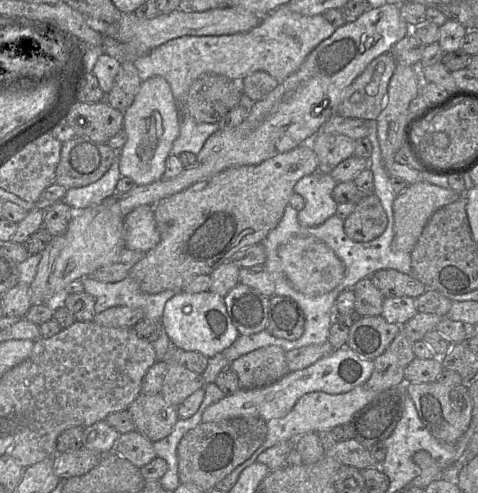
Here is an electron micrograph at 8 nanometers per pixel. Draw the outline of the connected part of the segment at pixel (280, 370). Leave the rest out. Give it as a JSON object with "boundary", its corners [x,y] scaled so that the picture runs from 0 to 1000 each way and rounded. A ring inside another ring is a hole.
{"boundary":[[[556,702],[517,716],[483,734],[479,746],[496,759],[502,783],[510,789],[554,785],[605,755],[598,714],[582,702]]]}

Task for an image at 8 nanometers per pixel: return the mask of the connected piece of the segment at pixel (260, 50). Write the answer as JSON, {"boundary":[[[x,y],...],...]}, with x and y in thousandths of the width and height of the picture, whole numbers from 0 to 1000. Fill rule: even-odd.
{"boundary":[[[586,12],[548,34],[544,49],[510,67],[458,73],[381,73],[360,79],[291,116],[278,126],[297,164],[320,154],[341,156],[356,172],[360,191],[372,215],[387,207],[402,168],[425,150],[454,150],[502,166],[517,152],[536,144],[554,144],[592,164],[630,134],[644,110],[676,81],[690,75],[703,57],[676,30],[638,32],[607,22],[598,12]]]}

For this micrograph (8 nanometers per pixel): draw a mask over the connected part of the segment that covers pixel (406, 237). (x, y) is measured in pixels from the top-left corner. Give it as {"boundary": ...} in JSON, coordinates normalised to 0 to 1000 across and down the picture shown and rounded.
{"boundary":[[[893,367],[856,375],[845,389],[828,396],[822,412],[820,503],[860,513],[902,436],[960,400],[962,394],[948,383],[925,381]]]}

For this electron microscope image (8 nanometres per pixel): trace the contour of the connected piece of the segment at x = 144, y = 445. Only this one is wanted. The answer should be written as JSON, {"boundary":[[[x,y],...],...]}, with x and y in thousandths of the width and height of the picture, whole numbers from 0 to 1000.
{"boundary":[[[287,872],[251,880],[238,915],[291,951],[328,927],[320,897]]]}

